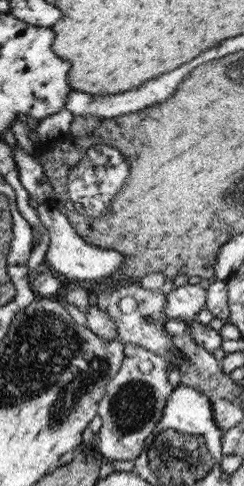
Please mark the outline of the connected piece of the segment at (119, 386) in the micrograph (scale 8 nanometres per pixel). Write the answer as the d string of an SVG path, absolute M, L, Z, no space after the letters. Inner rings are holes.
M121 344L123 360L97 404L95 416L100 418L101 426L94 436L94 448L104 459L133 461L143 448L146 436L161 418L165 402L174 387L167 381L171 367L165 360L145 348Z

